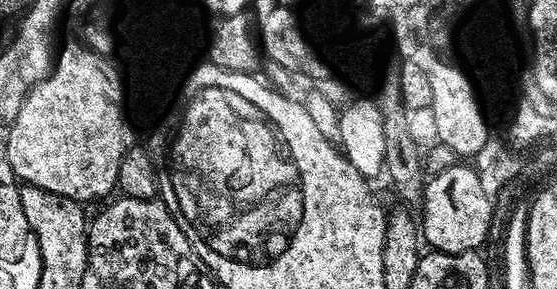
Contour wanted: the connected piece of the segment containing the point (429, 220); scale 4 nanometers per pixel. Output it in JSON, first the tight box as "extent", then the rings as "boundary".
{"extent":[419,162,494,252],"boundary":[[[458,162],[434,175],[426,183],[423,209],[425,213],[419,216],[419,228],[423,233],[423,240],[430,249],[439,252],[472,252],[480,249],[480,244],[489,236],[489,227],[493,224],[494,201],[483,192],[476,167],[468,168],[468,163]]]}

